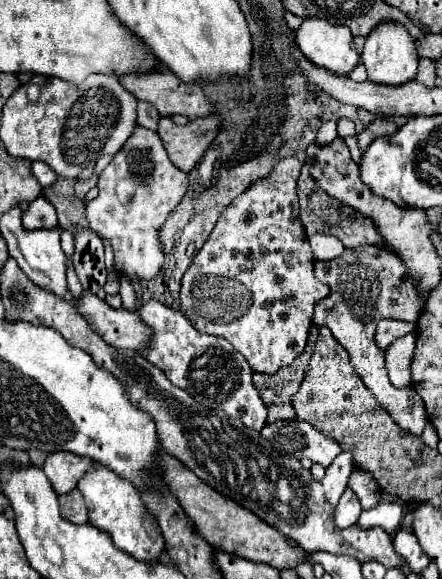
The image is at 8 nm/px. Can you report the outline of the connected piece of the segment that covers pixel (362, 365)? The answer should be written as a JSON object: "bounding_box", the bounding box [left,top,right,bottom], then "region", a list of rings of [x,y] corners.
{"bounding_box":[314,248,426,434],"region":[[[354,248],[346,250],[340,258],[334,260],[316,260],[314,274],[320,282],[330,288],[330,294],[322,298],[314,308],[314,324],[326,326],[332,330],[336,340],[350,354],[350,362],[354,370],[364,380],[366,388],[372,390],[376,400],[388,408],[390,416],[396,420],[400,428],[406,428],[412,434],[422,434],[426,426],[426,408],[424,400],[412,386],[398,390],[390,384],[388,372],[384,366],[384,352],[376,346],[374,332],[380,320],[404,320],[416,322],[424,302],[426,292],[418,288],[418,280],[410,276],[410,270],[404,266],[398,256],[390,252],[382,252],[382,248]]]}

